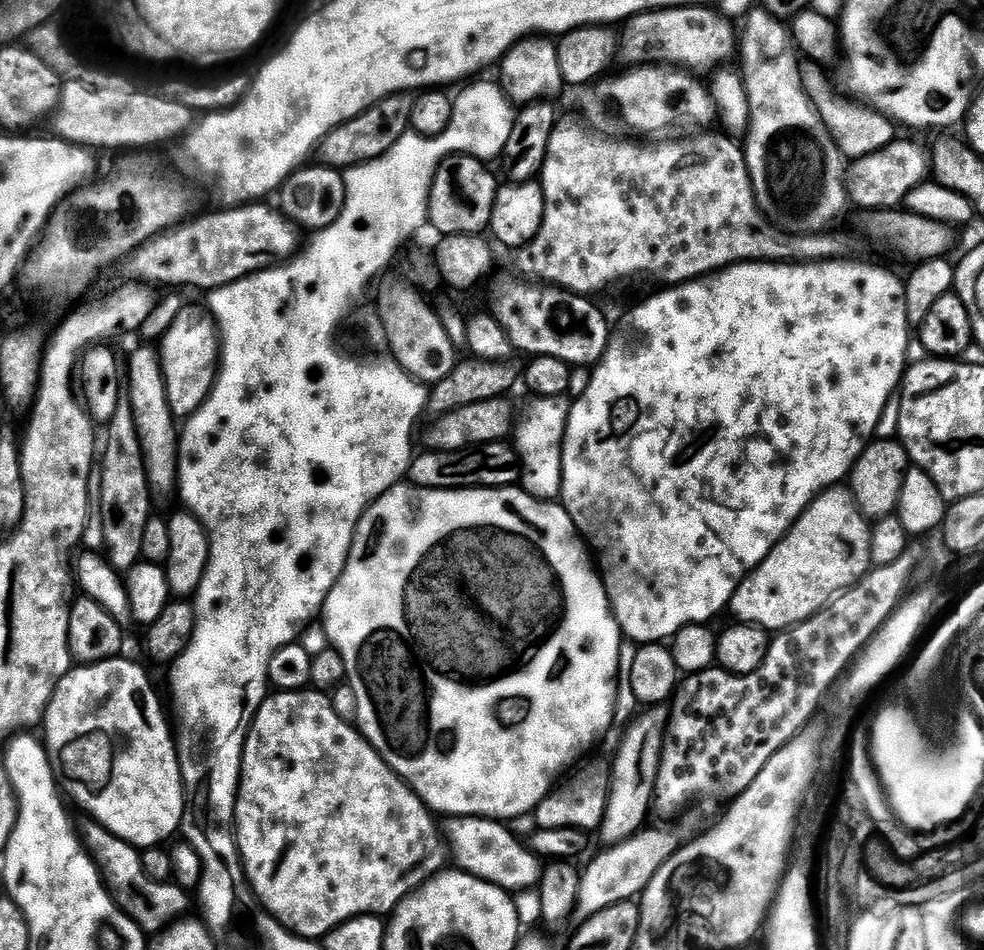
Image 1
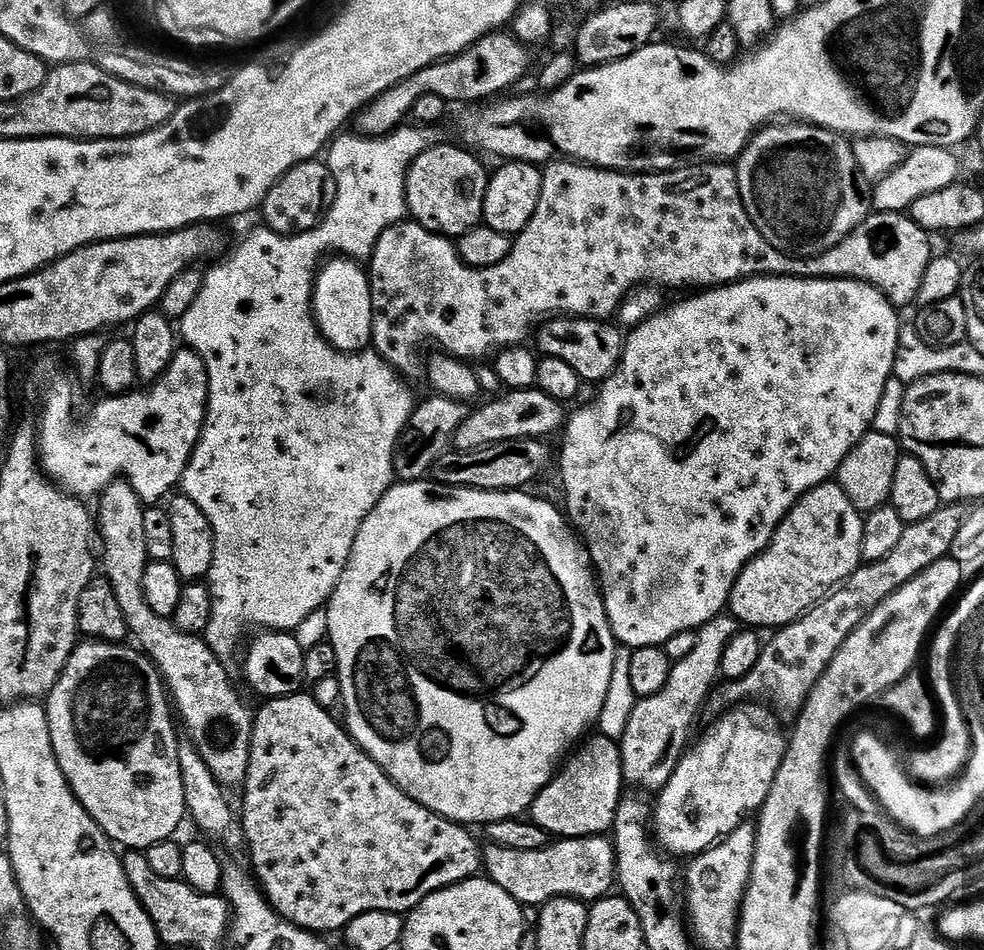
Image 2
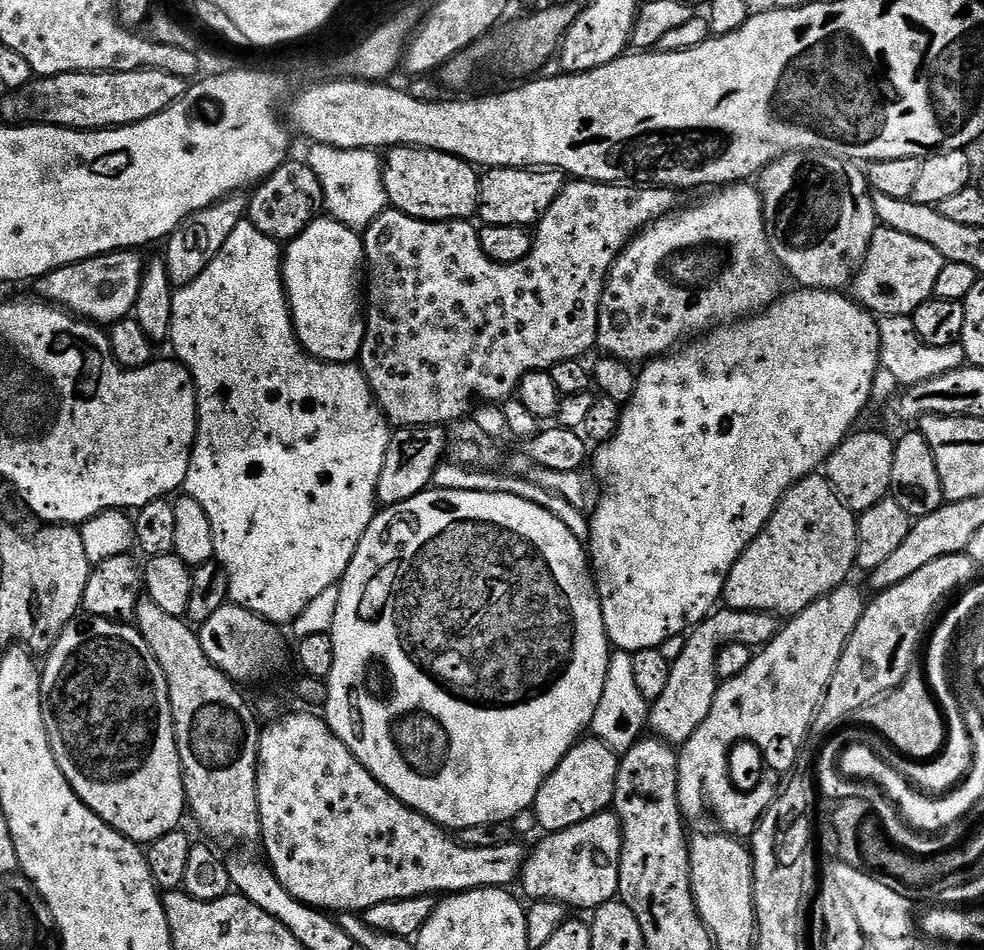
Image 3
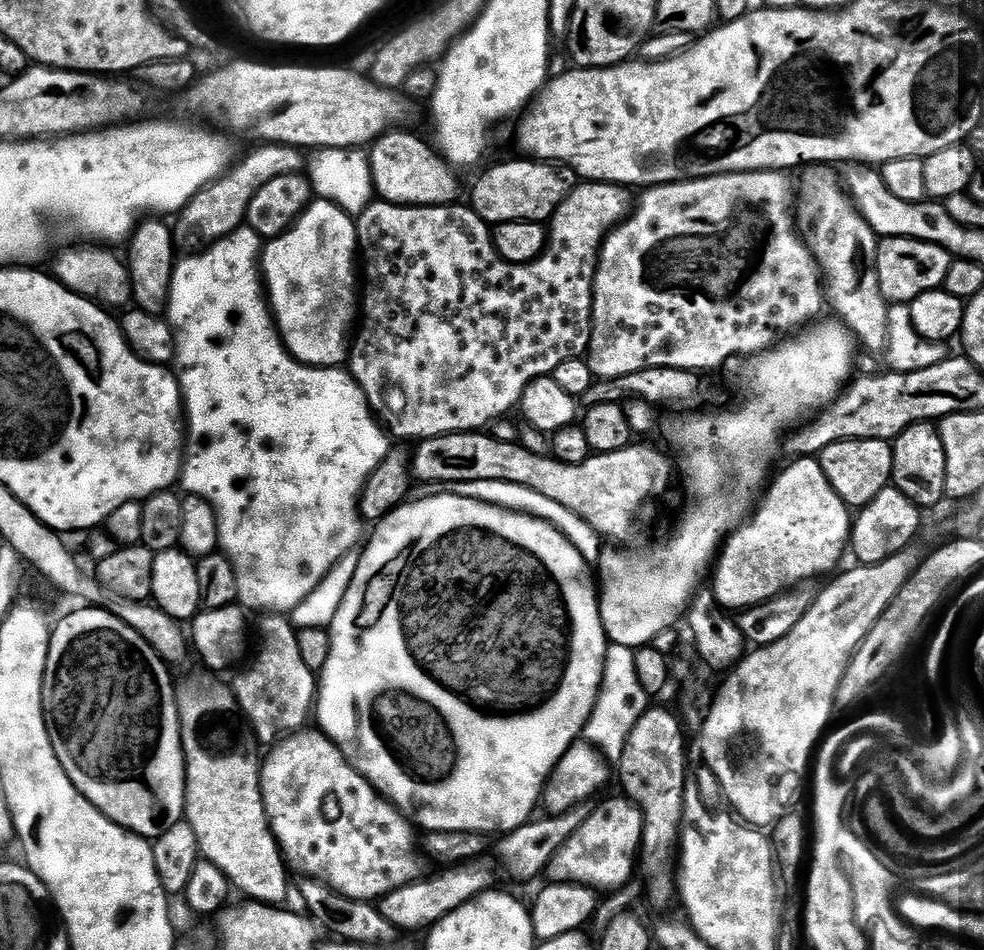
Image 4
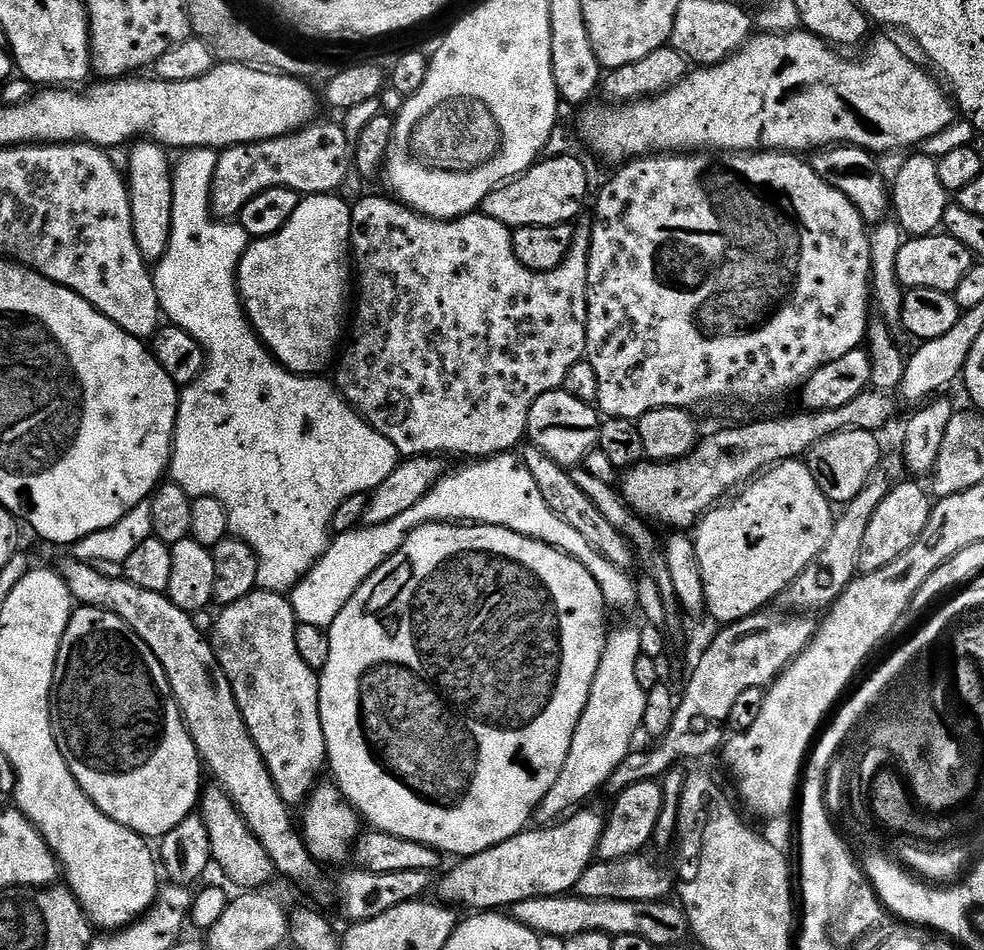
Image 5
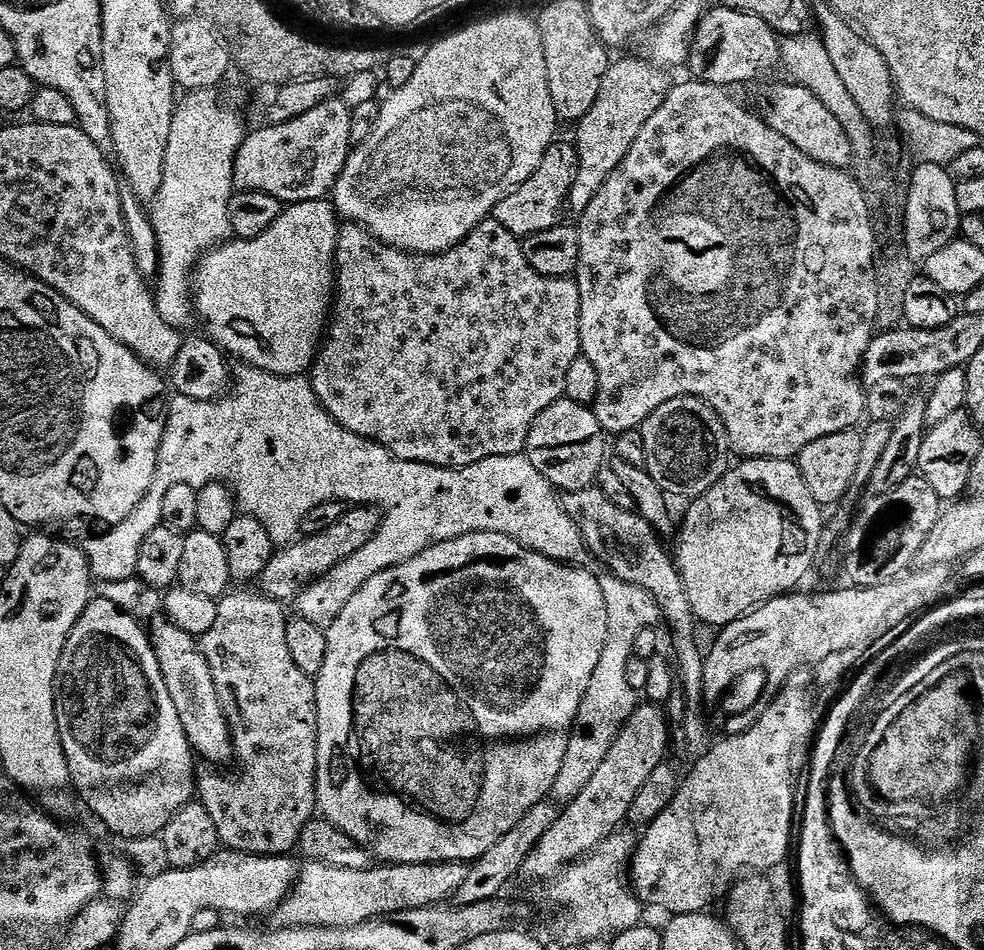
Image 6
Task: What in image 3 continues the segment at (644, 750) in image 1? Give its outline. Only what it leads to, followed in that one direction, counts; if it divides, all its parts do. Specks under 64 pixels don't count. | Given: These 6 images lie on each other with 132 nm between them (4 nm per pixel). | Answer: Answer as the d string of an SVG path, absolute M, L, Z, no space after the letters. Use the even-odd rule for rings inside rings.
M724 606L705 616L687 633L682 654L671 661L669 682L661 696L651 701L647 727L651 731L653 728L659 739L673 746L685 744L694 730L706 722L706 714L710 714L710 706L714 706L718 687L716 655L721 648L728 644L745 644L747 648L755 649L767 644L777 631L777 617L770 612L747 612Z

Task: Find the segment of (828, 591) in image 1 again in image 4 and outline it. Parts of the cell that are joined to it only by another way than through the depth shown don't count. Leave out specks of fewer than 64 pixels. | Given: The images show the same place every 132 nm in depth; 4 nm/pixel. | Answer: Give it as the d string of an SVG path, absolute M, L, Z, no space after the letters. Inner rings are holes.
M796 458L791 463L773 482L764 501L762 496L760 509L758 504L719 549L714 564L715 603L721 609L743 610L773 600L811 581L808 580L811 576L830 571L844 552L846 556L854 523L848 505L838 498L834 486L830 486L826 474L822 474L819 459Z

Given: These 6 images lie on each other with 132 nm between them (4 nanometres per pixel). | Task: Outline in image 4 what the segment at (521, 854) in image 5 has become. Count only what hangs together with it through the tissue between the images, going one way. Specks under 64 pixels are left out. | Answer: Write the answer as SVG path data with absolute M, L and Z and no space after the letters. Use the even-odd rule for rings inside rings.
M465 862L435 874L437 876L433 880L420 878L384 895L378 907L386 922L390 922L398 930L404 931L405 928L408 932L416 932L419 928L428 930L442 918L446 918L446 914L458 910L458 906L470 902L493 887L492 872L484 862Z

